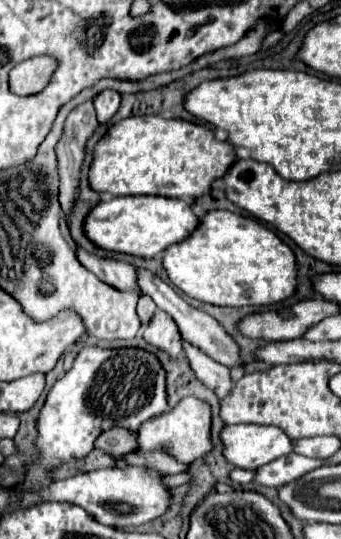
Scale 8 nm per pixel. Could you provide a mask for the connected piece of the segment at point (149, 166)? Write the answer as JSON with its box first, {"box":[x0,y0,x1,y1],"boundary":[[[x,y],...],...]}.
{"box":[89,116,235,200],"boundary":[[[135,116],[113,124],[101,138],[89,170],[89,184],[97,192],[115,196],[155,194],[195,200],[209,194],[213,182],[223,178],[223,172],[235,160],[235,148],[217,140],[215,132],[207,126],[161,116]]]}

